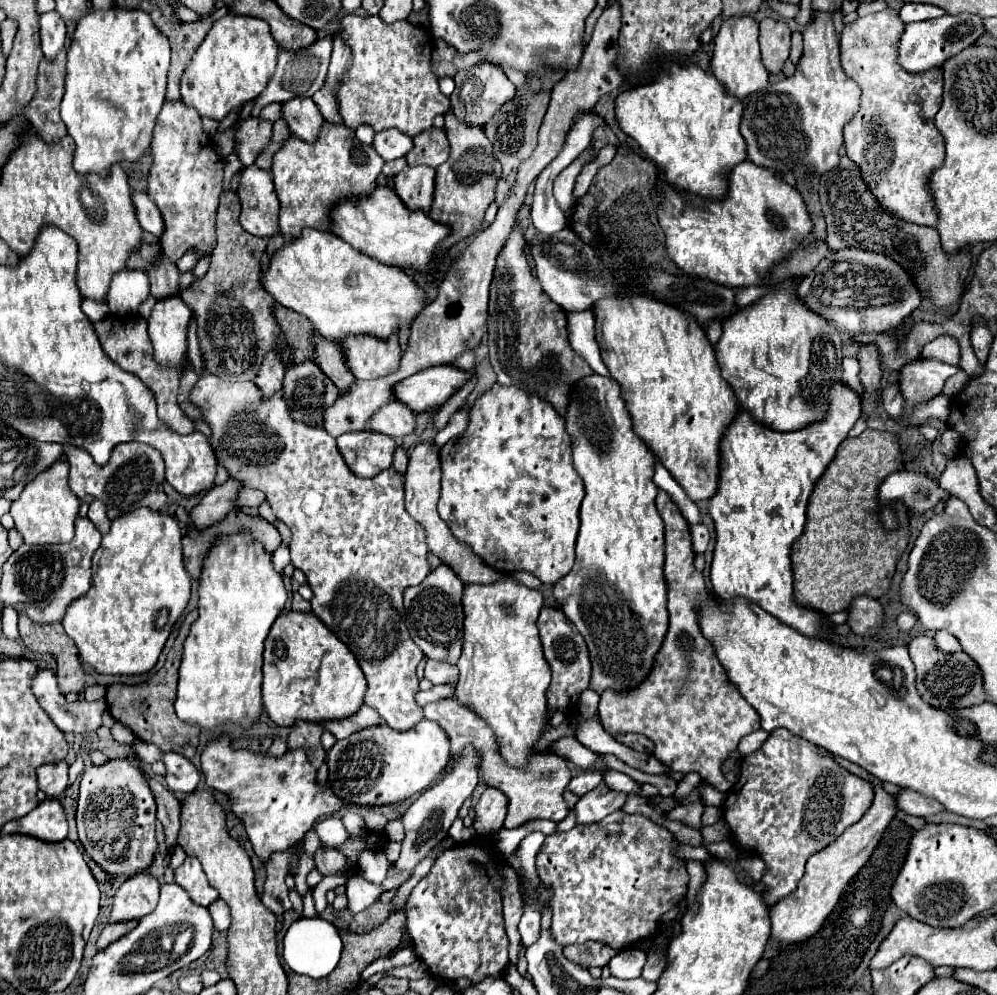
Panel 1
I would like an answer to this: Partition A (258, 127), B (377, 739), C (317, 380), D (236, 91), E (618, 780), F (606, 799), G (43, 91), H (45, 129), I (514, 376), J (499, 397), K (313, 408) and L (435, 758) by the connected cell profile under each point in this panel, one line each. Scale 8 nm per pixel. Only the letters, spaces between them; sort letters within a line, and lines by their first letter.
A
B L
C K
D
E
F
G H
I
J

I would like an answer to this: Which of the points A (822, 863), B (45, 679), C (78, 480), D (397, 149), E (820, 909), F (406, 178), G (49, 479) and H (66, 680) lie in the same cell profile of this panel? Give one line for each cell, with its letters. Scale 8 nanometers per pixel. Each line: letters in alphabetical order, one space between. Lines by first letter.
A E
B
C
D
F
G
H

